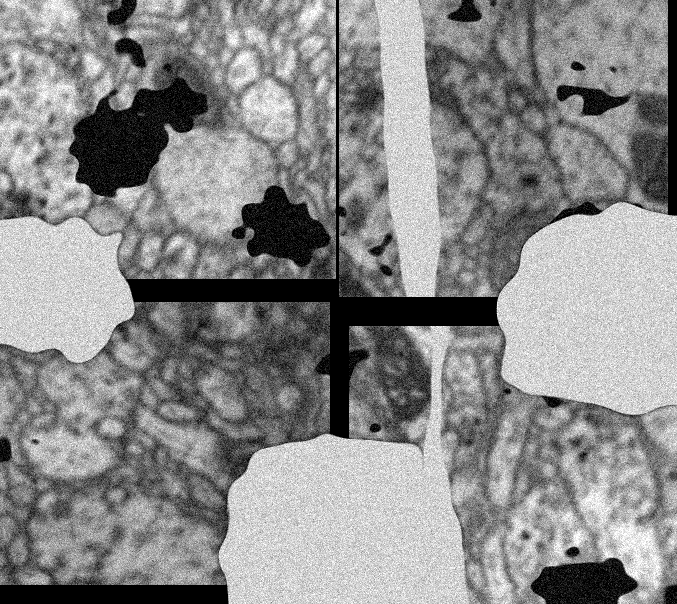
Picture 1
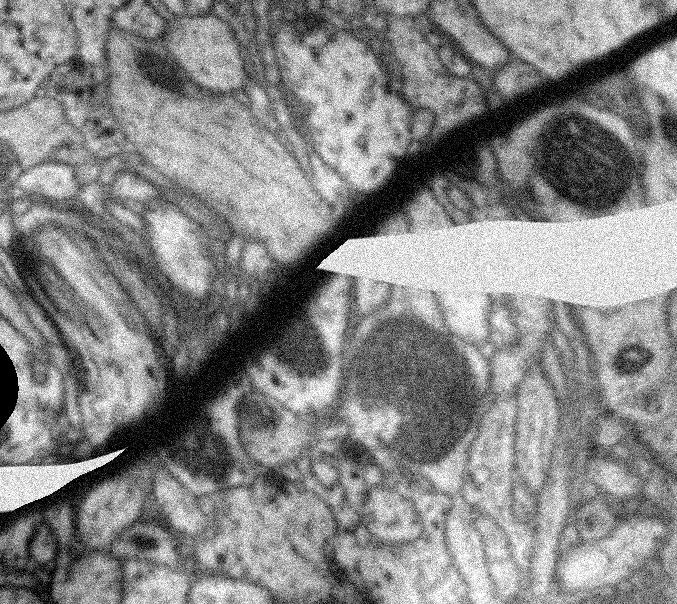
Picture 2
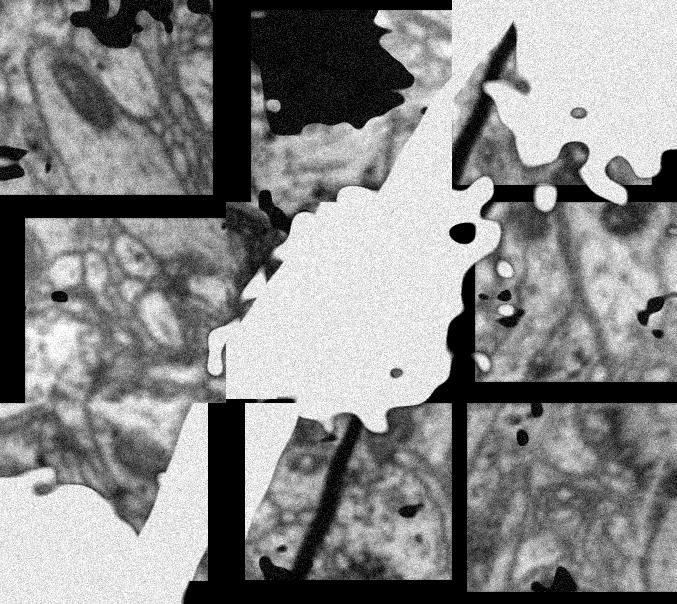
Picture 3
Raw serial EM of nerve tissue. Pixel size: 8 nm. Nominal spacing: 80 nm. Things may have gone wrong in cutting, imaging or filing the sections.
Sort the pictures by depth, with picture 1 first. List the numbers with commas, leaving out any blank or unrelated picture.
1, 3, 2

